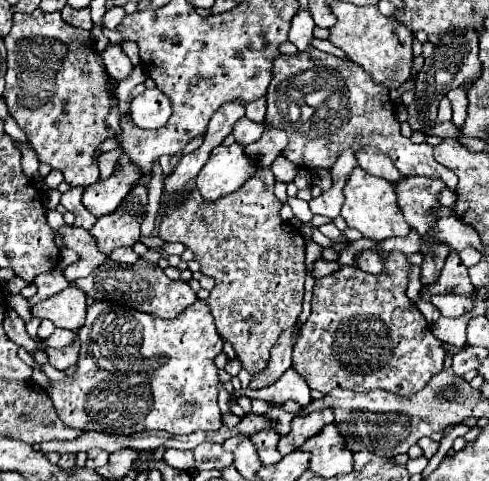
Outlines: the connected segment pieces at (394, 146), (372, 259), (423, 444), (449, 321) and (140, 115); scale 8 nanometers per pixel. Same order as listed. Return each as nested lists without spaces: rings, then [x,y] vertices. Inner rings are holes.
[[[309,47],[307,51],[299,51],[295,55],[279,55],[273,63],[273,79],[271,79],[271,85],[269,85],[265,97],[267,97],[265,123],[287,131],[289,145],[285,147],[283,155],[299,167],[305,165],[307,169],[317,169],[317,167],[331,169],[335,159],[339,157],[339,153],[345,147],[353,147],[357,151],[361,147],[373,145],[393,159],[395,167],[401,171],[401,175],[405,175],[405,177],[409,177],[409,175],[439,177],[445,181],[445,185],[449,189],[457,187],[457,177],[453,175],[453,171],[449,171],[447,167],[439,165],[433,159],[431,145],[427,145],[427,143],[415,145],[415,143],[411,143],[411,139],[405,139],[399,133],[399,121],[395,119],[395,107],[389,99],[389,89],[381,83],[375,83],[365,69],[353,65],[347,59],[339,59],[335,55],[323,53],[313,47]]]
[[[363,251],[363,255],[359,257],[357,265],[359,265],[359,269],[363,269],[363,271],[367,271],[367,273],[385,271],[385,269],[381,267],[381,257],[377,257],[377,253],[373,253],[373,251]]]
[[[421,437],[421,439],[417,441],[417,445],[423,449],[423,453],[425,453],[427,459],[431,459],[431,457],[437,453],[437,449],[439,449],[439,443],[435,443],[435,441],[429,439],[429,437]]]
[[[473,313],[463,315],[463,317],[439,317],[439,321],[431,327],[433,335],[451,345],[451,347],[465,347],[467,345],[467,323],[473,317]]]
[[[145,89],[139,97],[135,97],[131,107],[133,123],[141,129],[159,129],[171,117],[169,97],[157,89]]]

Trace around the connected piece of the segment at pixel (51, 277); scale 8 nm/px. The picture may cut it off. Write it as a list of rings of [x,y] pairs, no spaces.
[[[55,267],[53,271],[47,271],[47,273],[39,275],[39,277],[33,281],[33,285],[37,287],[37,293],[29,299],[29,307],[41,303],[45,297],[49,299],[51,295],[57,295],[57,293],[63,291],[69,283],[65,283],[65,277],[63,277],[61,269]]]

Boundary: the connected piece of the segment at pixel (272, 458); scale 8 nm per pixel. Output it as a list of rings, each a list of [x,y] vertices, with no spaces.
[[[263,429],[263,431],[255,433],[255,435],[251,435],[251,441],[257,447],[259,459],[261,459],[263,465],[275,465],[275,463],[279,463],[283,459],[281,453],[277,451],[279,435],[273,429]]]

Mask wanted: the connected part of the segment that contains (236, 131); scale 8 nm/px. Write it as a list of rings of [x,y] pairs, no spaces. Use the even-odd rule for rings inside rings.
[[[241,117],[241,119],[233,125],[233,137],[235,137],[235,141],[237,141],[239,145],[245,147],[245,145],[257,141],[257,139],[261,137],[263,129],[265,129],[263,123],[253,123],[251,119]]]

